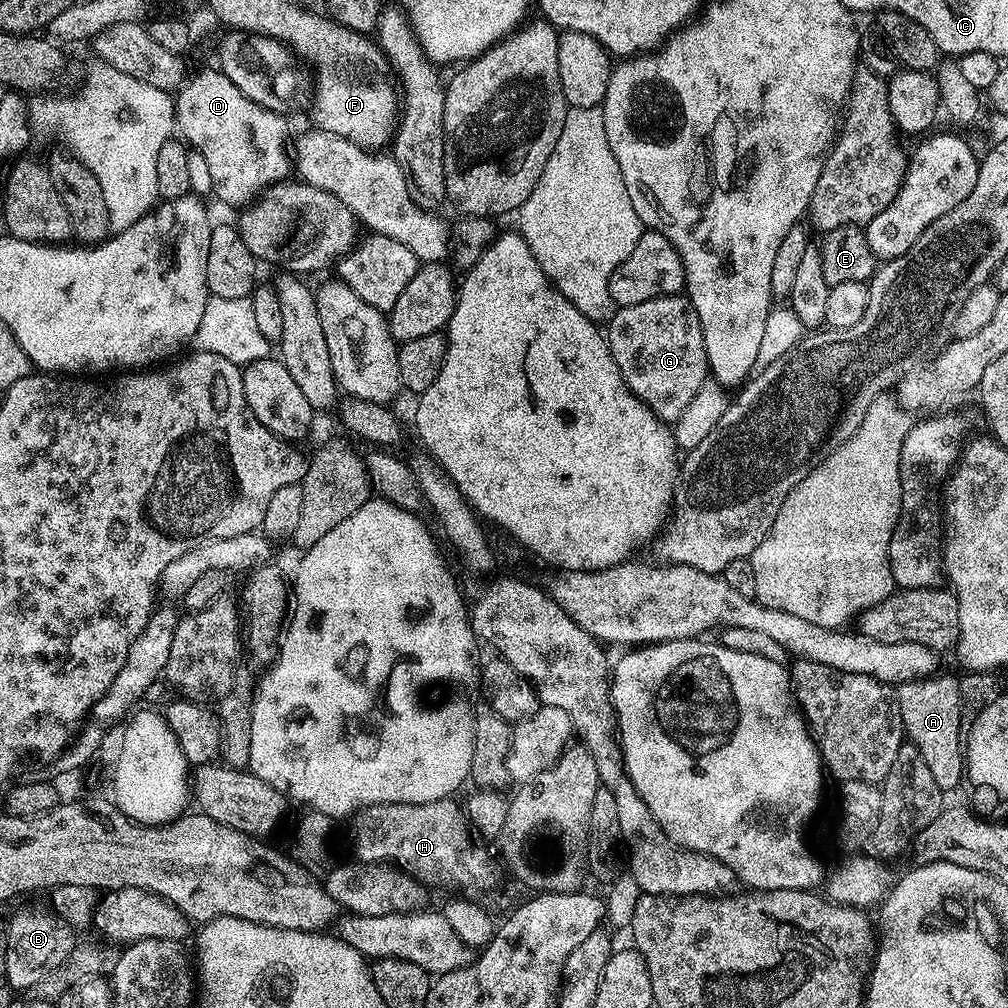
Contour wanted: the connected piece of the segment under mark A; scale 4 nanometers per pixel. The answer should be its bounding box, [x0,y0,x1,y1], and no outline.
[790,659,966,790]

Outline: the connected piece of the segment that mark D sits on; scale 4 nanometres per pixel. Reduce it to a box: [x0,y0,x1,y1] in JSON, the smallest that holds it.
[175,67,290,206]

